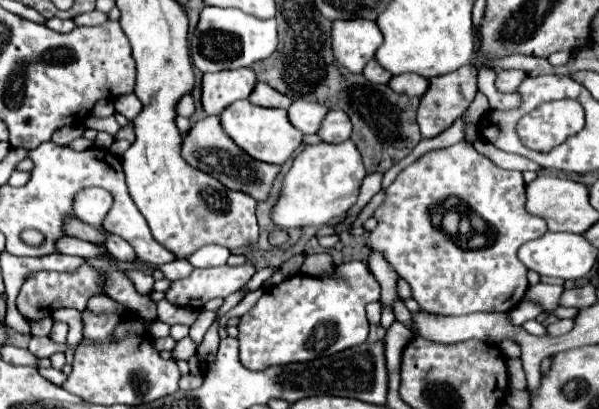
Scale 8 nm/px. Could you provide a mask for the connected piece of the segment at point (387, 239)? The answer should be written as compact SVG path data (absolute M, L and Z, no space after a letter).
M465 141L447 147L447 149L437 149L437 151L429 151L425 153L421 159L417 159L413 165L409 165L407 169L403 169L397 179L387 187L385 191L385 199L383 203L375 209L373 217L377 219L377 227L367 235L365 239L365 247L371 251L377 251L393 269L399 277L403 277L409 287L411 287L411 295L413 299L419 303L419 307L423 311L429 313L439 313L439 315L469 315L469 313L507 313L511 311L525 295L529 283L527 283L527 267L519 261L517 251L523 243L537 239L541 235L547 233L547 223L543 219L539 219L537 215L527 213L525 209L525 181L523 175L519 171L505 171L495 167L487 157L483 157L481 153L477 153L471 145L467 145Z

